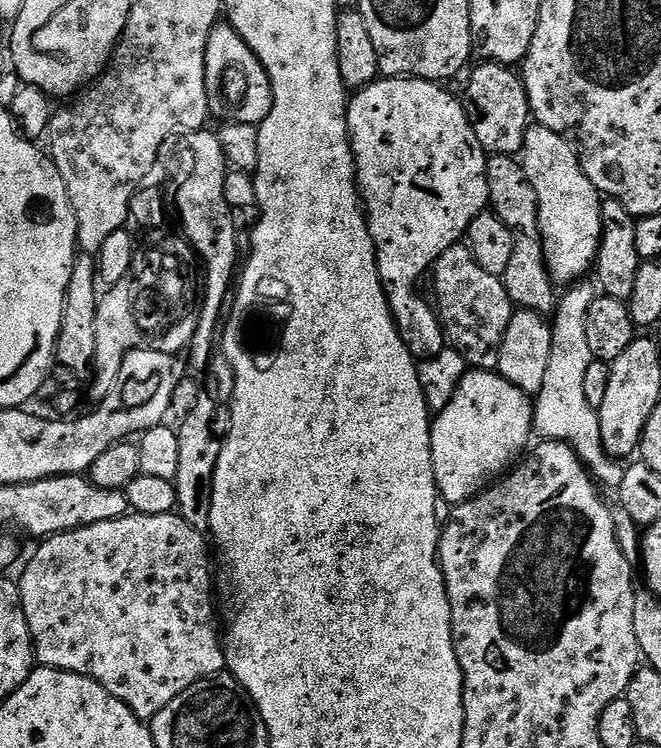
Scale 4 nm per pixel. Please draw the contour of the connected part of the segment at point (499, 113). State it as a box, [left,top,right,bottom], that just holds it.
[462,62,530,156]

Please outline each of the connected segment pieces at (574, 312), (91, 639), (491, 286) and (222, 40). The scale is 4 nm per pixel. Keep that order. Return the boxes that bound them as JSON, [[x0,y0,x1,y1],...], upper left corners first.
[[534,282,625,490],[18,514,225,722],[434,242,514,369],[206,22,272,126]]

